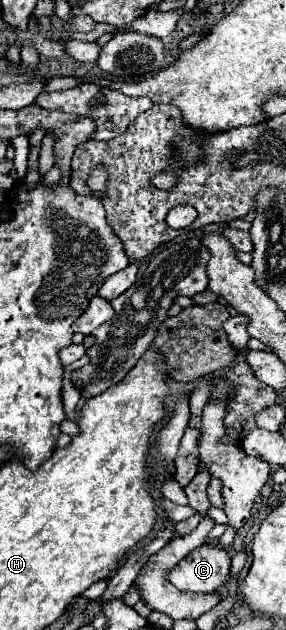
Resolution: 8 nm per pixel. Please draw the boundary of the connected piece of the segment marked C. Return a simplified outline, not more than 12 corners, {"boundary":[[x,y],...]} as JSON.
{"boundary":[[202,544],[168,580],[180,592],[208,594],[228,580],[230,554]]}

